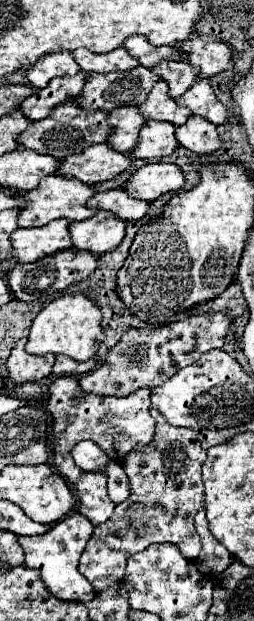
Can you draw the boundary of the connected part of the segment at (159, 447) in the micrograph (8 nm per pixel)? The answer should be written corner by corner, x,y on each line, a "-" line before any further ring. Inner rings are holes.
150,407
150,413
156,419
156,437
144,449
138,449
136,453
132,453
132,457
124,457
124,461
122,461
122,467
130,479
132,495
126,501
122,501
120,505
116,505
112,517
106,523
102,523
94,529
94,533
86,545
86,551
80,557
78,571
92,583
92,587
96,591
102,591
114,583
120,583
124,577
128,557
132,553
142,551
144,547
148,547
152,543
174,541
174,545
180,549
180,553
184,553
184,557
190,557
190,559
198,557
198,553
200,553
200,537
194,529
194,515
204,507
204,485
202,485
200,469
202,469
202,463
206,461
206,451
200,447
196,433
192,433
190,429
170,425
160,415
160,411
156,411
156,407

